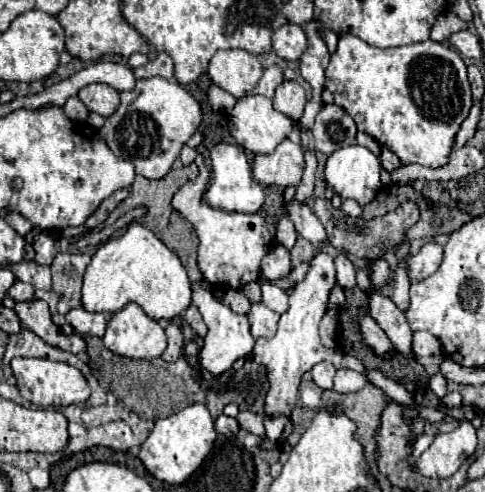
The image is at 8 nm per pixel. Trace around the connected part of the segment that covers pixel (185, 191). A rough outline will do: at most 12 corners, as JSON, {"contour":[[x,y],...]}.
{"contour":[[210,171],[178,189],[172,207],[196,229],[198,267],[218,287],[258,281],[274,247],[264,217],[208,207]]}

